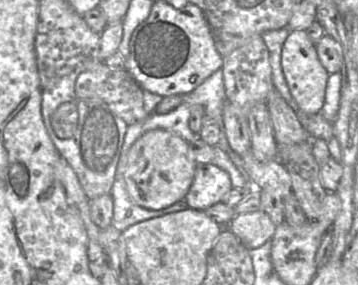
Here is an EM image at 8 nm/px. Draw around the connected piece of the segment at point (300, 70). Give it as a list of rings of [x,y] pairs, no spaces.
[[[290,31],[282,48],[281,68],[290,94],[298,105],[298,108],[306,114],[321,113],[330,74],[320,62],[316,44],[311,41],[306,31]]]

